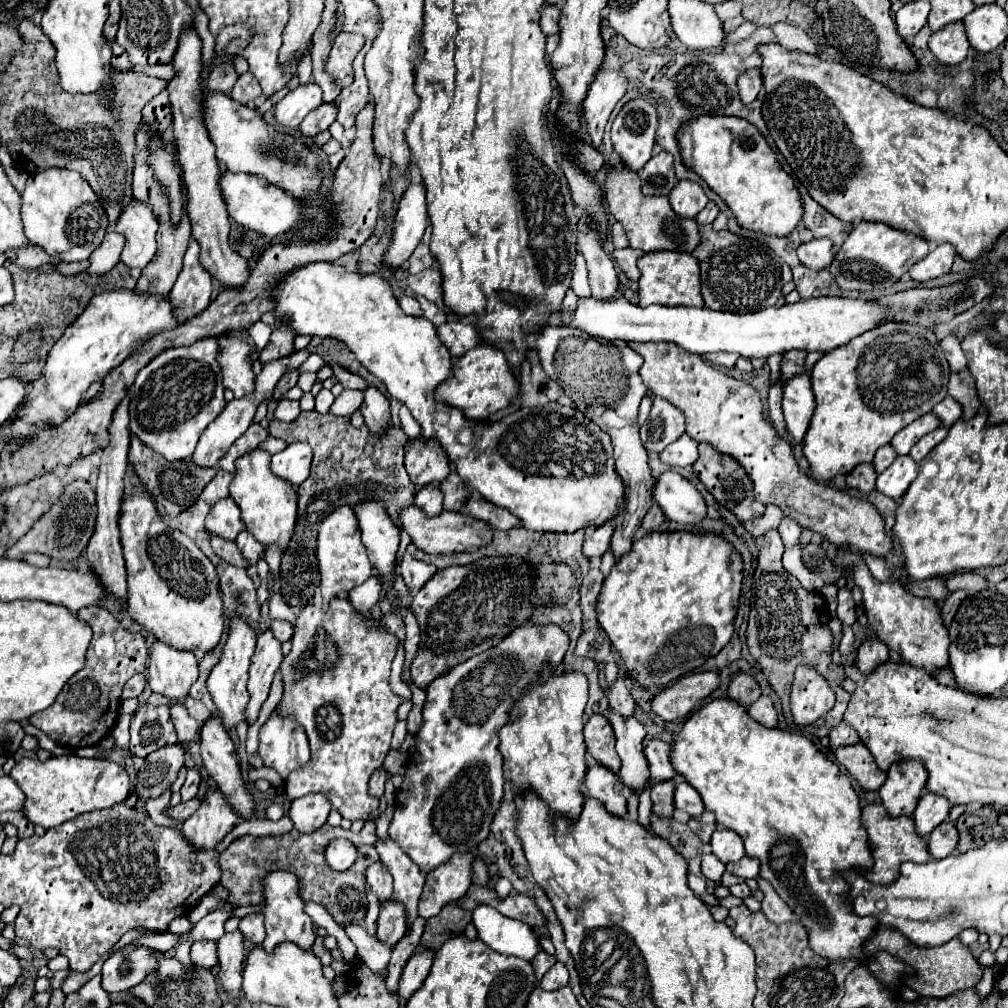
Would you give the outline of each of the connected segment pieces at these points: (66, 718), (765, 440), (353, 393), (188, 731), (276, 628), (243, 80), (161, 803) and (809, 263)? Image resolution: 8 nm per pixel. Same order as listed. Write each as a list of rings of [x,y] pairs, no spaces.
[[[86,607],[78,611],[78,617],[86,621],[94,631],[86,655],[88,657],[86,667],[78,671],[78,675],[74,675],[70,683],[66,683],[58,699],[48,709],[34,713],[30,717],[30,723],[34,727],[38,727],[64,749],[70,751],[98,745],[106,735],[112,733],[118,719],[120,695],[124,683],[136,673],[144,673],[146,663],[150,659],[150,649],[146,645],[146,639],[140,633],[132,633],[124,629],[108,609]]]
[[[628,343],[644,357],[640,377],[648,389],[668,399],[686,417],[686,433],[698,443],[706,441],[722,453],[734,455],[754,483],[754,495],[764,505],[776,505],[800,527],[824,535],[834,545],[846,545],[854,551],[884,557],[892,551],[892,541],[884,533],[884,519],[868,501],[854,499],[848,493],[812,481],[800,471],[788,439],[782,439],[774,427],[762,419],[762,401],[758,391],[708,365],[702,357],[682,351],[674,343]]]
[[[345,389],[335,398],[330,408],[330,413],[336,416],[350,416],[354,411],[360,408],[363,399],[360,390]]]
[[[170,705],[172,721],[178,733],[178,743],[192,743],[194,741],[194,719],[188,715],[184,705]]]
[[[274,619],[270,627],[272,627],[272,631],[274,631],[276,639],[280,639],[282,643],[284,643],[284,641],[290,641],[290,637],[294,635],[292,623],[288,623],[288,621],[278,621],[278,619]]]
[[[250,71],[242,73],[230,91],[230,99],[238,101],[242,105],[252,105],[260,95],[262,95],[262,87],[254,79],[254,75],[250,75]]]
[[[164,791],[164,795],[160,795],[158,799],[152,799],[146,803],[146,809],[148,809],[148,815],[150,819],[156,823],[156,825],[168,825],[168,827],[180,827],[180,821],[172,821],[168,815],[166,815],[166,809],[168,809],[168,801],[170,801],[170,791]]]
[[[812,239],[808,243],[802,243],[798,249],[798,259],[802,265],[814,271],[826,269],[834,259],[830,239]]]

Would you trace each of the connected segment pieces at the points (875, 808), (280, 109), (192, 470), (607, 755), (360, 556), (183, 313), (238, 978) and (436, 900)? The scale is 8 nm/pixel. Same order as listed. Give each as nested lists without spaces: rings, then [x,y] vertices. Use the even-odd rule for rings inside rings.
[[[870,803],[862,807],[862,827],[868,829],[868,843],[870,851],[874,857],[874,865],[870,871],[860,871],[870,883],[892,883],[898,877],[898,867],[904,861],[914,861],[914,863],[926,863],[930,861],[926,841],[920,839],[914,831],[912,819],[910,817],[888,817],[882,805]]]
[[[306,83],[294,87],[280,103],[276,103],[274,117],[284,127],[298,127],[302,119],[322,105],[322,89],[318,83]]]
[[[132,435],[130,439],[128,461],[138,473],[138,477],[144,481],[146,489],[154,495],[154,499],[158,499],[158,505],[168,515],[178,515],[180,511],[190,507],[190,503],[194,503],[194,499],[202,493],[202,487],[216,475],[216,469],[194,467],[190,461],[166,461],[156,451],[150,451],[150,447],[146,447],[136,435]]]
[[[592,715],[588,719],[588,723],[584,725],[584,739],[586,739],[586,747],[588,753],[604,767],[612,769],[614,773],[620,771],[620,757],[614,749],[616,737],[614,731],[608,723],[608,719],[604,715]]]
[[[350,507],[336,509],[330,517],[326,517],[320,523],[318,543],[316,543],[316,559],[318,559],[318,571],[320,571],[322,609],[327,609],[329,601],[336,597],[336,594],[358,587],[372,575],[372,567],[366,557],[366,547],[362,545],[358,519]],[[318,553],[324,553],[324,557],[320,557]]]
[[[190,239],[184,255],[184,269],[180,271],[170,297],[174,303],[174,317],[180,323],[194,317],[198,311],[206,309],[212,293],[212,277],[200,263],[200,245]]]
[[[224,933],[218,941],[218,975],[216,981],[224,989],[230,1001],[240,997],[242,989],[242,963],[244,963],[244,947],[242,933]]]
[[[472,853],[454,855],[454,859],[428,873],[422,899],[418,903],[420,917],[430,919],[442,911],[442,905],[458,901],[460,897],[466,895],[472,883],[470,863],[472,863]]]

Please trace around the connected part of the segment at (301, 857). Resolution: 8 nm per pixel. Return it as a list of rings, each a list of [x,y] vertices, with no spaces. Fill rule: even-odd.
[[[328,825],[320,827],[318,831],[312,833],[300,833],[292,829],[290,833],[282,837],[252,837],[252,835],[242,835],[234,839],[224,853],[220,853],[220,885],[228,889],[228,903],[232,905],[260,905],[262,903],[262,891],[260,891],[260,877],[266,875],[266,871],[274,869],[284,869],[292,871],[300,877],[302,883],[302,899],[304,901],[314,901],[320,903],[328,909],[328,913],[334,917],[334,921],[342,927],[346,925],[360,925],[366,917],[368,911],[368,899],[366,899],[366,883],[364,875],[366,869],[378,861],[378,853],[370,845],[358,847],[358,859],[348,871],[334,871],[326,865],[324,859],[324,849],[328,843]]]

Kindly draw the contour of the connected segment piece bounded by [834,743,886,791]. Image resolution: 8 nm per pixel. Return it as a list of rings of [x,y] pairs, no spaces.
[[[862,743],[836,749],[834,755],[836,755],[838,763],[844,765],[848,769],[848,773],[860,783],[860,787],[864,787],[868,791],[876,791],[886,781],[886,773],[876,767],[872,753]]]

